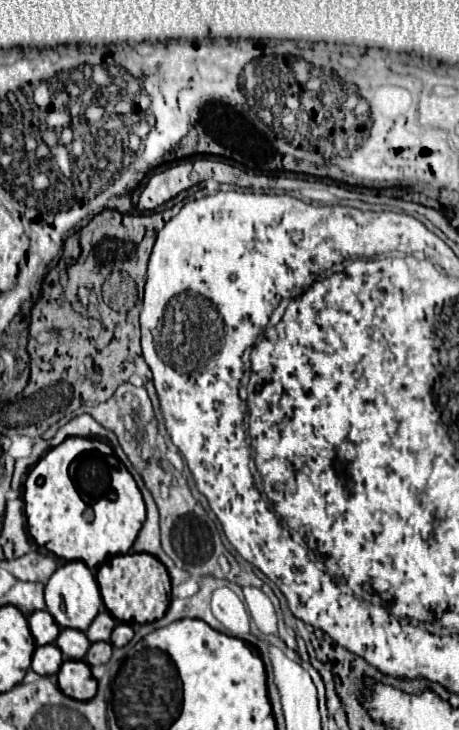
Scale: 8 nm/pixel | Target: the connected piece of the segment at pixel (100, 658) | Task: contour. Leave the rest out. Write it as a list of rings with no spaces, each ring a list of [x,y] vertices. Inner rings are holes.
[[[106,642],[106,644],[92,644],[84,660],[90,666],[98,666],[98,664],[106,664],[110,660],[110,654],[112,654],[112,644],[110,642]]]

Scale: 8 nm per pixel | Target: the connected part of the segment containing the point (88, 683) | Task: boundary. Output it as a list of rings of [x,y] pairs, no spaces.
[[[66,660],[58,672],[60,690],[76,700],[90,700],[96,694],[96,678],[84,660]]]

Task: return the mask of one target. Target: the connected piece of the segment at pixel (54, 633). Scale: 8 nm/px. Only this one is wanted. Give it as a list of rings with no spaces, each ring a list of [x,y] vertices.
[[[38,610],[30,616],[28,622],[30,622],[30,630],[32,630],[32,636],[38,646],[52,644],[58,638],[60,628],[58,628],[58,624],[54,624],[54,618],[50,616],[50,612]]]

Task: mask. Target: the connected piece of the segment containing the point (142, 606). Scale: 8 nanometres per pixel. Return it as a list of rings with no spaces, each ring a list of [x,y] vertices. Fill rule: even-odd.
[[[146,552],[114,556],[96,572],[102,600],[110,614],[126,624],[146,624],[164,616],[170,604],[170,576],[166,566]]]

